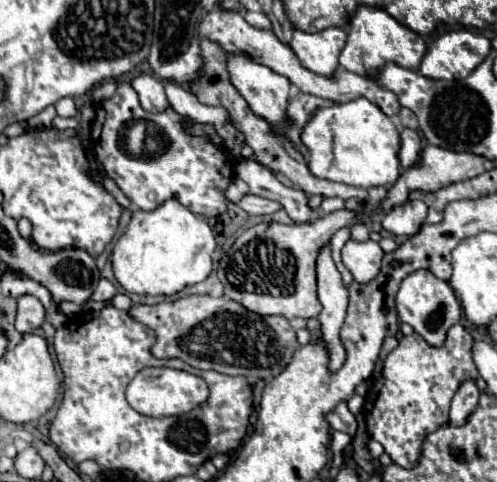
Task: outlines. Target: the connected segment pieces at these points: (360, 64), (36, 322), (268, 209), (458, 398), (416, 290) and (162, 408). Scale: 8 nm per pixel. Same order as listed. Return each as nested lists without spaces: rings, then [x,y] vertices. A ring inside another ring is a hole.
[[[359,6],[355,16],[351,18],[349,36],[347,36],[345,48],[341,50],[339,64],[349,72],[355,72],[361,76],[371,76],[385,62],[395,62],[403,68],[415,70],[425,54],[425,48],[427,48],[425,40],[411,28],[399,24],[391,14],[387,14],[387,10],[375,8],[375,6]]]
[[[21,296],[17,300],[17,318],[15,330],[21,334],[37,330],[45,320],[45,308],[35,296]]]
[[[245,194],[237,206],[241,210],[245,210],[247,214],[271,214],[275,210],[281,208],[279,202],[273,202],[273,200],[267,200],[267,198],[261,198],[261,196],[255,196],[255,194]]]
[[[465,380],[457,394],[453,396],[451,400],[451,418],[449,422],[451,424],[463,424],[467,420],[467,416],[477,408],[477,402],[479,402],[479,388],[475,384],[475,380]]]
[[[415,270],[413,274],[409,274],[399,286],[395,304],[401,322],[411,324],[413,330],[421,334],[431,346],[441,346],[445,342],[445,334],[449,326],[457,324],[463,314],[459,300],[455,298],[455,292],[451,290],[449,282],[435,278],[429,270]]]
[[[143,368],[127,386],[127,402],[131,404],[131,408],[135,408],[139,414],[153,418],[187,414],[193,408],[205,406],[207,400],[209,400],[209,386],[205,380],[189,372],[171,368]]]

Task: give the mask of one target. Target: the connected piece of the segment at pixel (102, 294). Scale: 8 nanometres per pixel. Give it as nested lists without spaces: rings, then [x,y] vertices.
[[[101,278],[101,280],[99,280],[97,290],[95,290],[95,292],[93,292],[93,296],[91,296],[91,300],[101,300],[101,302],[107,302],[107,300],[111,300],[115,294],[117,294],[115,286],[113,286],[109,280]]]

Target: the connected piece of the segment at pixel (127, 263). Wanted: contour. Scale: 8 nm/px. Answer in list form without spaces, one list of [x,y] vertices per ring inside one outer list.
[[[167,200],[149,212],[133,210],[127,230],[113,246],[111,264],[125,292],[171,296],[185,286],[203,282],[211,274],[211,254],[215,246],[215,236],[203,216],[189,212],[177,200]]]

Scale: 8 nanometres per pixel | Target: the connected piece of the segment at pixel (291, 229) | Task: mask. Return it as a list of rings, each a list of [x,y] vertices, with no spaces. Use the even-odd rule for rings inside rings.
[[[343,208],[305,224],[263,222],[251,226],[219,260],[217,276],[225,286],[225,296],[259,316],[277,314],[287,320],[317,318],[321,312],[321,302],[315,294],[315,258],[319,256],[319,250],[329,246],[337,230],[353,228],[355,224],[369,224],[373,218],[373,214],[363,210],[357,212]]]

